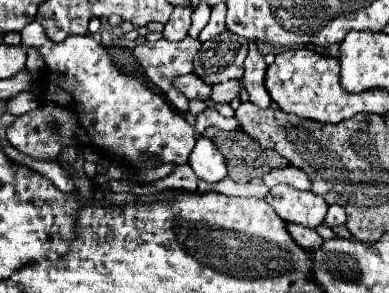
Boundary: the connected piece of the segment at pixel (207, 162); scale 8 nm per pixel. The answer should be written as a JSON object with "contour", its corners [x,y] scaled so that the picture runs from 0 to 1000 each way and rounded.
{"contour":[[[527,464],[506,471],[506,491],[501,491],[496,519],[486,526],[481,560],[496,573],[506,608],[517,608],[527,621],[558,621],[558,614],[578,608],[578,594],[584,594],[578,546],[573,546],[568,519]]]}

